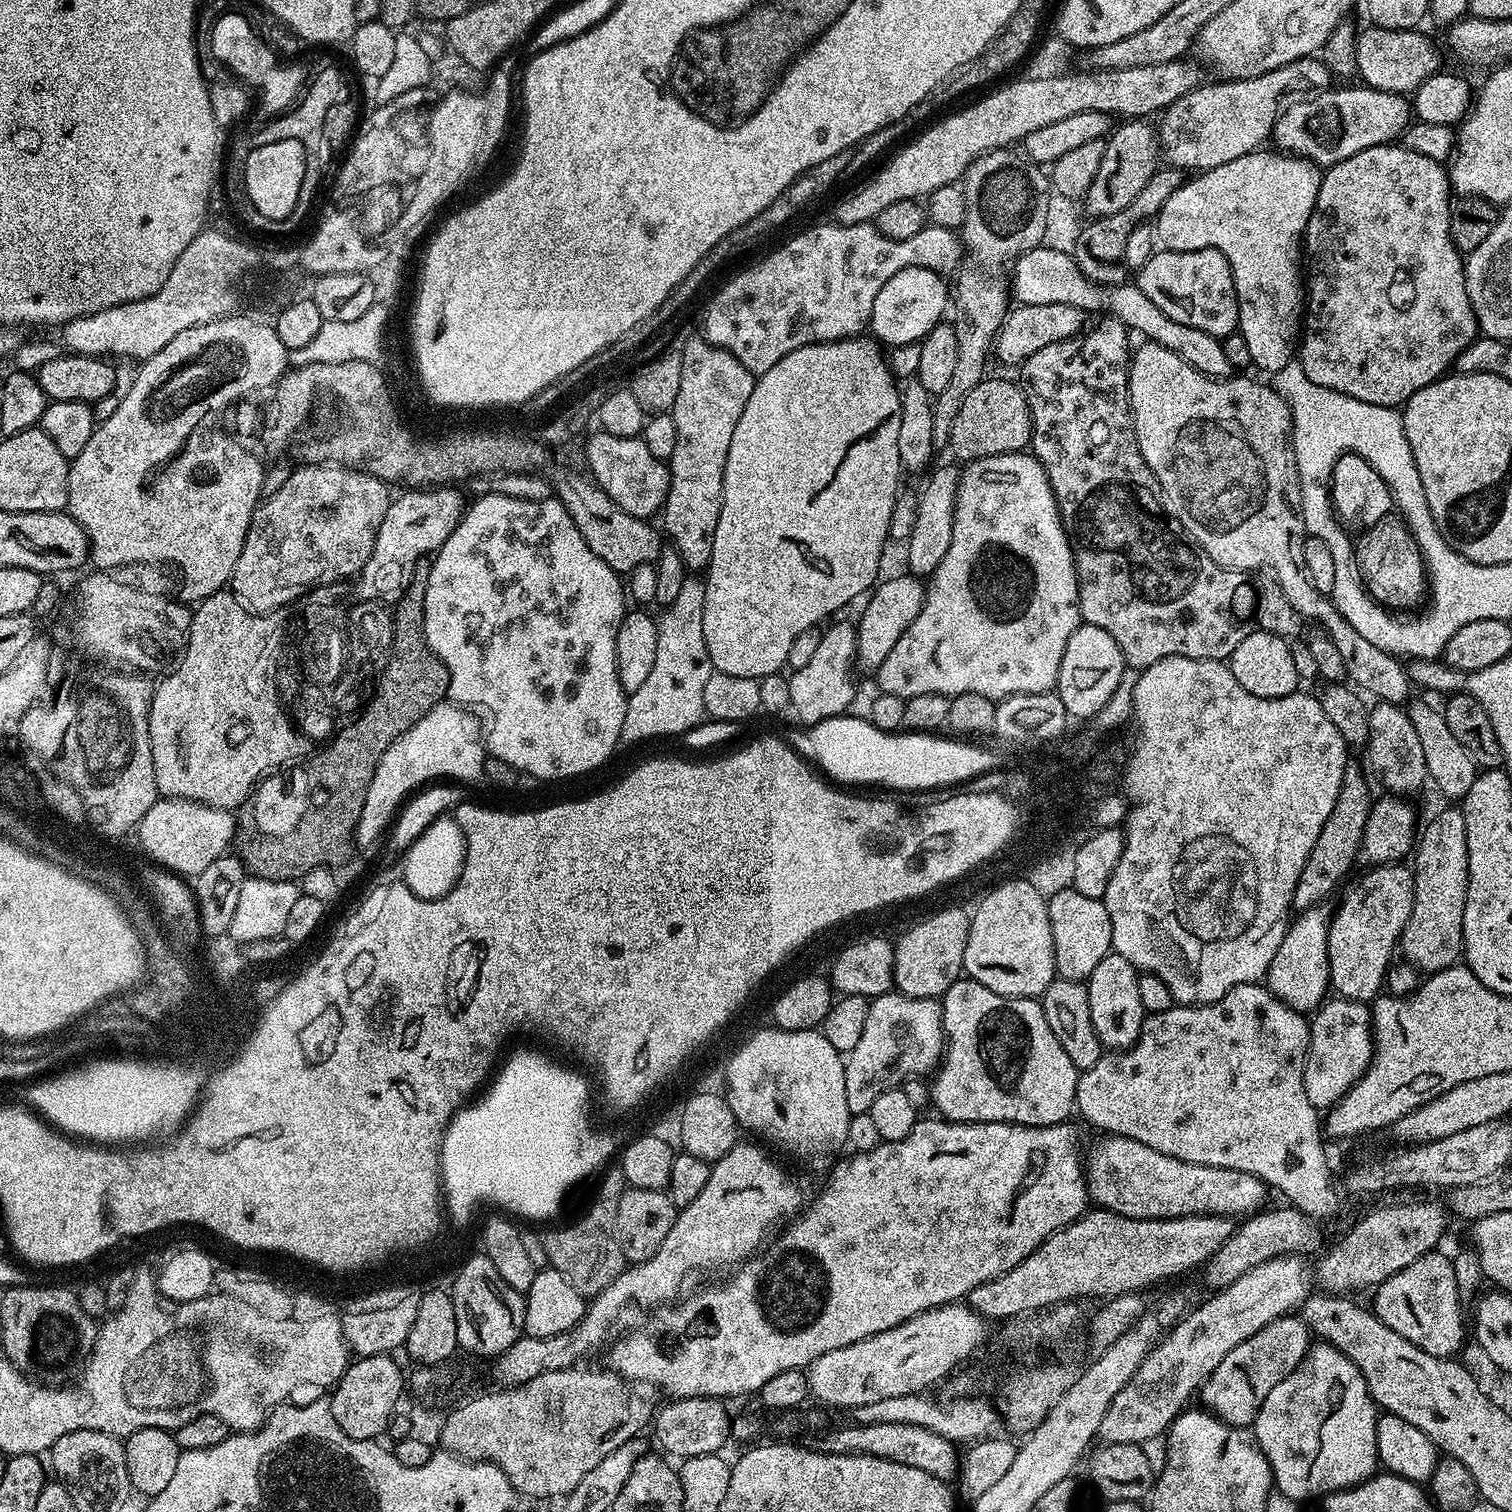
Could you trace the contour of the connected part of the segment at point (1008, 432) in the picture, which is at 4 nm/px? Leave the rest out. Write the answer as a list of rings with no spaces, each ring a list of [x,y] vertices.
[[[985,378],[978,382],[978,386],[974,386],[974,390],[970,390],[970,394],[966,394],[961,408],[958,409],[958,418],[954,418],[954,426],[948,439],[950,452],[953,452],[960,462],[1023,452],[1031,445],[1030,406],[1026,402],[1023,387],[1015,379],[1012,380]]]

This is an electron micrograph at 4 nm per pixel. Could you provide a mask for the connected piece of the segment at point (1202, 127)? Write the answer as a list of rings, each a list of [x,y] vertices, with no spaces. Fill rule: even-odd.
[[[1304,56],[1301,60],[1254,78],[1201,83],[1199,88],[1190,90],[1178,98],[1178,102],[1165,108],[1159,117],[1158,135],[1163,159],[1171,167],[1181,170],[1207,170],[1234,162],[1234,158],[1257,151],[1263,145],[1260,143],[1271,137],[1285,101],[1297,94],[1312,94],[1327,89],[1331,85],[1328,83],[1333,83],[1333,80],[1332,73],[1326,70],[1320,59]]]

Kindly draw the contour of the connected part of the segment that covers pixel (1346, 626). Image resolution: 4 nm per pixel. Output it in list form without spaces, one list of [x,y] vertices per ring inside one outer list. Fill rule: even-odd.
[[[1151,342],[1141,343],[1141,348],[1131,353],[1130,363],[1128,365],[1128,401],[1132,407],[1132,421],[1136,431],[1136,441],[1140,447],[1142,458],[1146,466],[1154,474],[1154,478],[1160,484],[1162,499],[1171,515],[1178,521],[1181,529],[1194,541],[1195,547],[1199,551],[1205,552],[1211,560],[1218,562],[1218,566],[1230,568],[1233,570],[1249,570],[1248,568],[1264,568],[1265,573],[1276,577],[1278,586],[1282,586],[1282,594],[1298,610],[1298,614],[1303,616],[1305,621],[1312,622],[1317,620],[1321,624],[1323,631],[1334,642],[1335,648],[1338,649],[1342,663],[1346,666],[1346,677],[1361,693],[1374,696],[1377,701],[1384,701],[1396,705],[1403,705],[1404,699],[1408,696],[1410,681],[1408,678],[1407,667],[1397,657],[1391,656],[1386,650],[1378,650],[1378,646],[1366,642],[1342,614],[1332,604],[1331,599],[1325,593],[1314,586],[1310,574],[1306,570],[1306,558],[1302,558],[1302,546],[1304,545],[1305,531],[1304,523],[1300,517],[1300,483],[1298,482],[1298,470],[1294,462],[1292,453],[1292,412],[1288,409],[1288,403],[1284,401],[1267,383],[1259,384],[1256,380],[1247,380],[1244,374],[1236,374],[1231,378],[1213,378],[1204,376],[1194,366],[1190,366],[1174,350],[1166,350],[1166,346],[1154,344]]]

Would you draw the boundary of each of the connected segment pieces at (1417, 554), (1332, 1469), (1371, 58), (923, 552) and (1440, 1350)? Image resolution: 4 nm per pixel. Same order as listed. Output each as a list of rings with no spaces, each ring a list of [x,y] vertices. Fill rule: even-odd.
[[[1388,515],[1365,529],[1355,541],[1356,564],[1373,600],[1392,610],[1412,610],[1428,592],[1427,569],[1419,544],[1401,517]]]
[[[1316,1342],[1298,1362],[1298,1366],[1270,1394],[1258,1410],[1254,1421],[1254,1439],[1268,1460],[1272,1471],[1272,1483],[1281,1496],[1297,1502],[1323,1498],[1330,1492],[1354,1488],[1364,1480],[1377,1475],[1376,1417],[1378,1405],[1366,1386],[1366,1378],[1334,1345]]]
[[[1368,26],[1356,38],[1356,70],[1367,87],[1383,92],[1398,92],[1401,94],[1415,93],[1416,87],[1426,82],[1428,76],[1435,76],[1441,71],[1440,52],[1436,44],[1428,36],[1423,36],[1420,30],[1403,28],[1390,30]]]
[[[948,464],[935,468],[933,467],[927,473],[928,481],[925,482],[924,489],[918,492],[914,530],[910,530],[906,541],[906,547],[908,547],[907,571],[917,578],[931,577],[938,562],[942,562],[942,558],[946,558],[946,550],[950,550],[950,534],[954,534],[954,510],[956,509],[961,469],[959,467],[951,468]]]
[[[1440,1250],[1422,1254],[1417,1261],[1411,1262],[1405,1269],[1398,1270],[1392,1277],[1378,1284],[1374,1293],[1376,1297],[1370,1301],[1370,1307],[1380,1321],[1394,1330],[1394,1334],[1402,1334],[1406,1342],[1414,1342],[1414,1346],[1418,1346],[1418,1350],[1426,1350],[1426,1354],[1449,1358],[1457,1355],[1456,1351],[1464,1340],[1464,1320],[1460,1317],[1462,1302],[1454,1278],[1454,1266],[1447,1255],[1444,1257]]]

